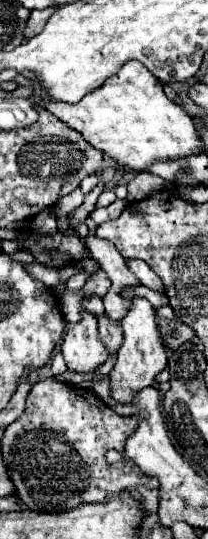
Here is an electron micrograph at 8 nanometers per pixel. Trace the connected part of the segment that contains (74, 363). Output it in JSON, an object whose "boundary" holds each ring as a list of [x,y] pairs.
{"boundary":[[[83,311],[83,319],[67,331],[61,353],[67,367],[75,373],[91,373],[107,361],[109,353],[99,339],[97,319],[91,313]]]}

